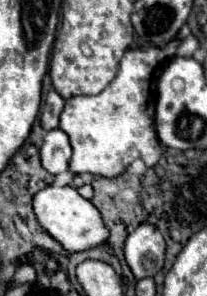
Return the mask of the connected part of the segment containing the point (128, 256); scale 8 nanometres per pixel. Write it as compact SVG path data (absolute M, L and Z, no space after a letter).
M139 224L125 242L125 260L137 280L155 276L163 268L165 240L153 224Z

